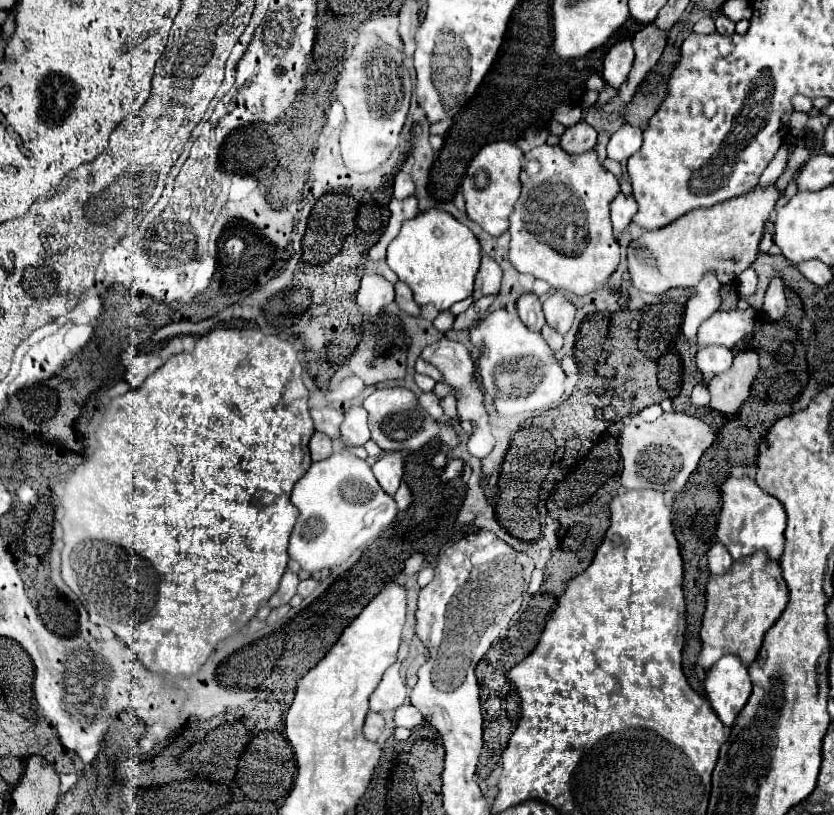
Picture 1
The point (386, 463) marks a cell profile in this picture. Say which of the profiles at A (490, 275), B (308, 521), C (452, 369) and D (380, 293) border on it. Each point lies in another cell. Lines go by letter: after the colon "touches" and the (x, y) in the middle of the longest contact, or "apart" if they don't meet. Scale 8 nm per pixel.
A: apart
B: touches (379, 484)
C: apart
D: apart

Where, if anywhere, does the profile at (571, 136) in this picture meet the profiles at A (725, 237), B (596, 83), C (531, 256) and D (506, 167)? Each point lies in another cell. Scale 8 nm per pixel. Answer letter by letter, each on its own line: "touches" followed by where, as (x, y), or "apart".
A: apart
B: apart
C: touches (572, 153)
D: apart

